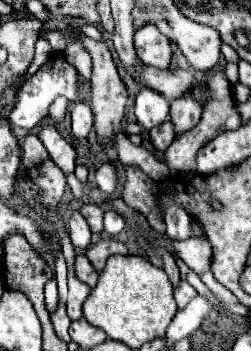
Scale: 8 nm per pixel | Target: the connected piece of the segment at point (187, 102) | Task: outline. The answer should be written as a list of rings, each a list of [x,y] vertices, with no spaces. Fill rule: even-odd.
[[[190,93],[174,99],[170,105],[170,121],[174,123],[176,135],[182,135],[192,127],[196,127],[200,121],[200,115],[202,115],[202,105],[194,101]]]

